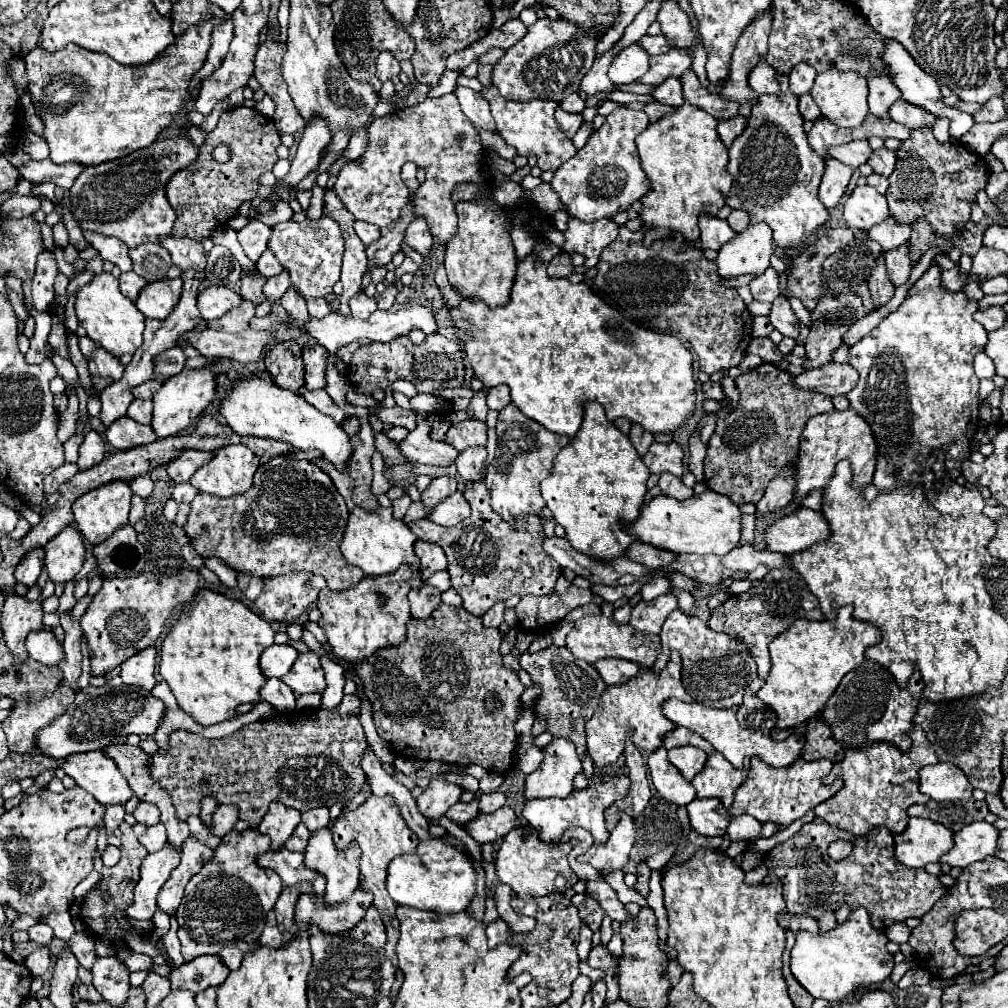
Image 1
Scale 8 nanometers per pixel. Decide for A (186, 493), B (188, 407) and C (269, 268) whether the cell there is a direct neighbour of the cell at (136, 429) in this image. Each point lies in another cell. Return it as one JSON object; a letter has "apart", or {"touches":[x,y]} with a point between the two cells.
{"A":"apart","B":{"touches":[154,431]},"C":"apart"}

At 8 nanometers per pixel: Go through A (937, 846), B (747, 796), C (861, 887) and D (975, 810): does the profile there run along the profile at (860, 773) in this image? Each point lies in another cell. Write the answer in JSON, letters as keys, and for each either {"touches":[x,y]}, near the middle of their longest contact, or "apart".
{"A":{"touches":[905,828]},"B":{"touches":[831,796]},"C":{"touches":[851,833]},"D":{"touches":[916,804]}}

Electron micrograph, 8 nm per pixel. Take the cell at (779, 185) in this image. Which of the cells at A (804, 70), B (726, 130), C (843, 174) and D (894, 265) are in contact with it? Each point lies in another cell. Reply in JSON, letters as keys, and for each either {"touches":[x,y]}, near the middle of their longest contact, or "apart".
{"A":{"touches":[789,88]},"B":{"touches":[739,135]},"C":{"touches":[818,188]},"D":"apart"}

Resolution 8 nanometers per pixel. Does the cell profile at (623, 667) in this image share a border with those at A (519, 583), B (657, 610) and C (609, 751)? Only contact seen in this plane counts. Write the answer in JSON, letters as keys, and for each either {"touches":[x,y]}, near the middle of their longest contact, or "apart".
{"A":"apart","B":"apart","C":{"touches":[627,681]}}

